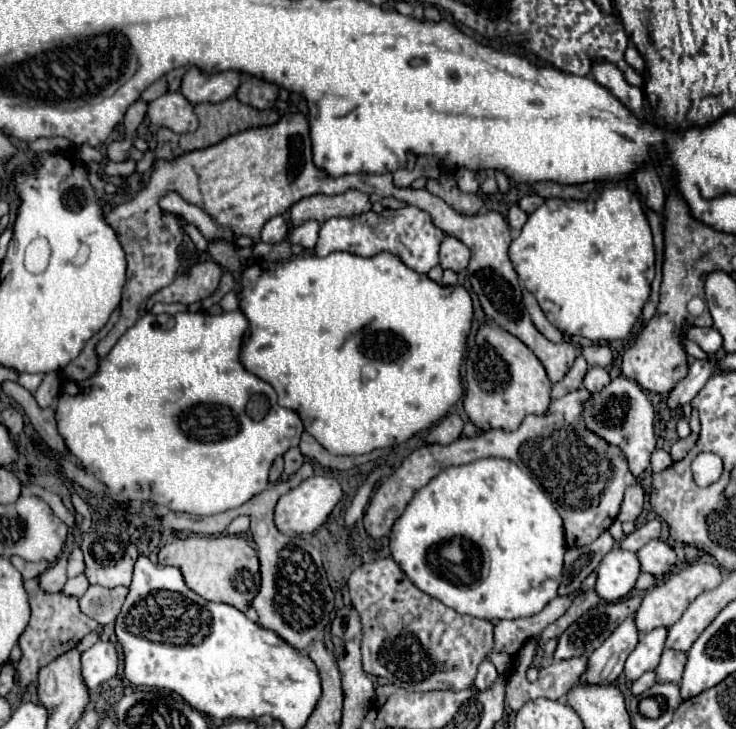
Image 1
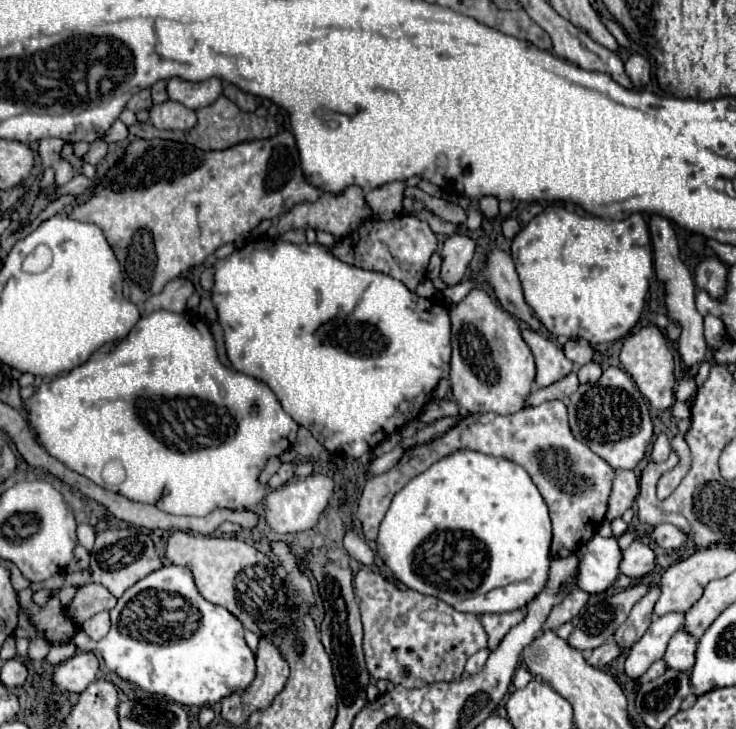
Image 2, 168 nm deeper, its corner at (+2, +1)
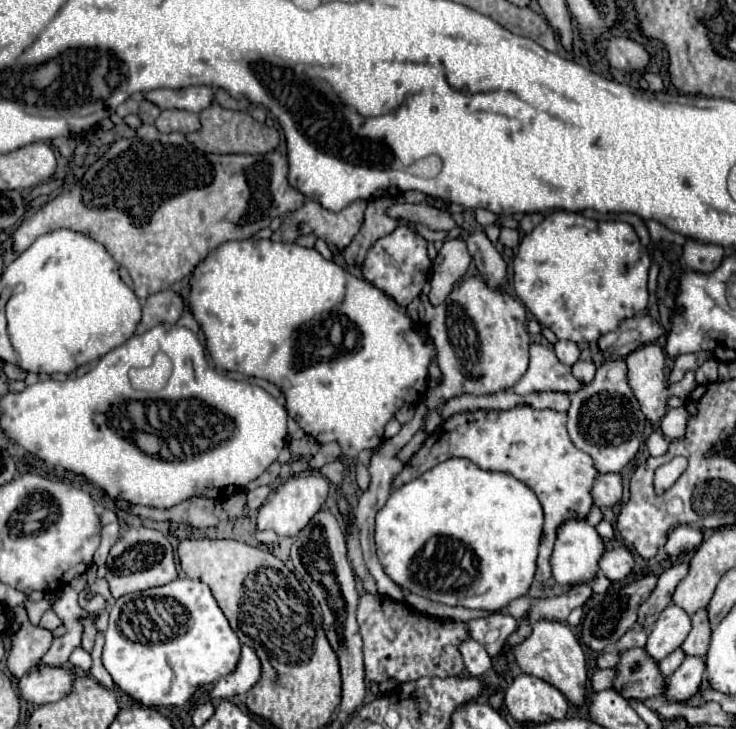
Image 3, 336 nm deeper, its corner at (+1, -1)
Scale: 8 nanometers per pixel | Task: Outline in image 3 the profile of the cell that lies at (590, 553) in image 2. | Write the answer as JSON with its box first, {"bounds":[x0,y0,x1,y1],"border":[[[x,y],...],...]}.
{"bounds":[553,520,605,586],"border":[[[567,520],[557,530],[557,542],[553,550],[553,578],[561,586],[573,586],[583,582],[593,582],[597,578],[597,564],[601,562],[601,556],[605,554],[605,544],[599,532],[587,524],[585,520]]]}

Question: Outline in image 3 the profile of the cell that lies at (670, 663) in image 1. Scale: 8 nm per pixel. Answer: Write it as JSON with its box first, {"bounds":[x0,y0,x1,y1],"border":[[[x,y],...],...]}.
{"bounds":[681,610,711,658],"border":[[[699,610],[691,616],[691,632],[685,638],[685,642],[681,644],[681,650],[685,652],[685,656],[703,658],[707,654],[709,638],[711,638],[711,628],[709,628],[709,620],[707,620],[707,612]]]}

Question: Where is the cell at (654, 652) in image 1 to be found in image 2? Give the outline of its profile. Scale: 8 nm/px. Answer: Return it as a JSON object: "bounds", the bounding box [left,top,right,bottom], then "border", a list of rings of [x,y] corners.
{"bounds":[626,612,684,678],"border":[[[670,612],[652,620],[646,634],[630,648],[626,658],[628,678],[640,678],[652,662],[660,660],[666,652],[666,646],[676,630],[684,626],[684,614]]]}

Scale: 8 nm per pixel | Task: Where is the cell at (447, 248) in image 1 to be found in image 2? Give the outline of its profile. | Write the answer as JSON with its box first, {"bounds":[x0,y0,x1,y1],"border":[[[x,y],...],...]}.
{"bounds":[440,234,476,286],"border":[[[454,234],[444,242],[444,246],[440,250],[440,256],[442,256],[440,280],[444,284],[454,286],[462,280],[472,256],[474,256],[474,248],[476,248],[476,242],[468,236],[460,236],[460,234]]]}

